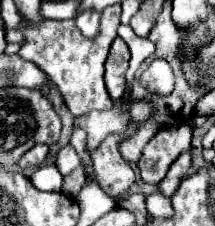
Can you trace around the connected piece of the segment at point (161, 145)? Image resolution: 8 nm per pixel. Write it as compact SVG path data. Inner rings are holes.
M190 125L158 131L148 141L138 161L142 181L148 185L158 185L168 173L170 165L180 157L180 153L186 153L190 149L190 139L192 139Z

